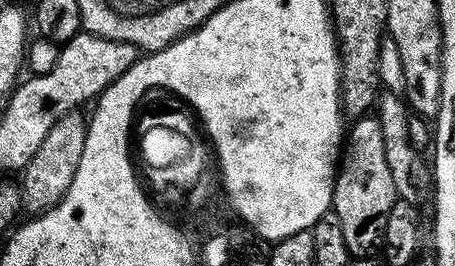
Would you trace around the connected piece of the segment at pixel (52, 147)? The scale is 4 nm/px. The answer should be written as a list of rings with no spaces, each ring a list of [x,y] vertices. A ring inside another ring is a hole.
[[[81,112],[64,114],[47,132],[43,144],[39,144],[39,152],[31,156],[20,175],[21,204],[24,213],[29,216],[44,214],[46,210],[55,208],[63,196],[67,196],[67,188],[71,188],[71,180],[75,180],[75,172],[79,169],[79,159],[83,157],[83,148],[87,144],[87,118]]]

